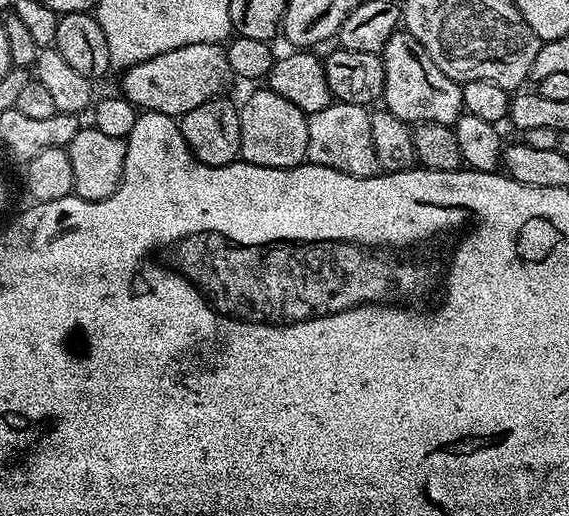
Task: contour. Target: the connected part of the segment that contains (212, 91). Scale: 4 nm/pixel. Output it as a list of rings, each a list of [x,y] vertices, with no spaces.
[[[189,43],[185,47],[177,47],[173,51],[165,51],[153,59],[145,59],[141,63],[131,65],[122,72],[121,93],[136,110],[149,113],[160,113],[166,117],[180,118],[184,113],[193,111],[193,107],[201,107],[201,103],[222,98],[223,93],[233,82],[233,74],[229,67],[227,50],[222,44]]]

